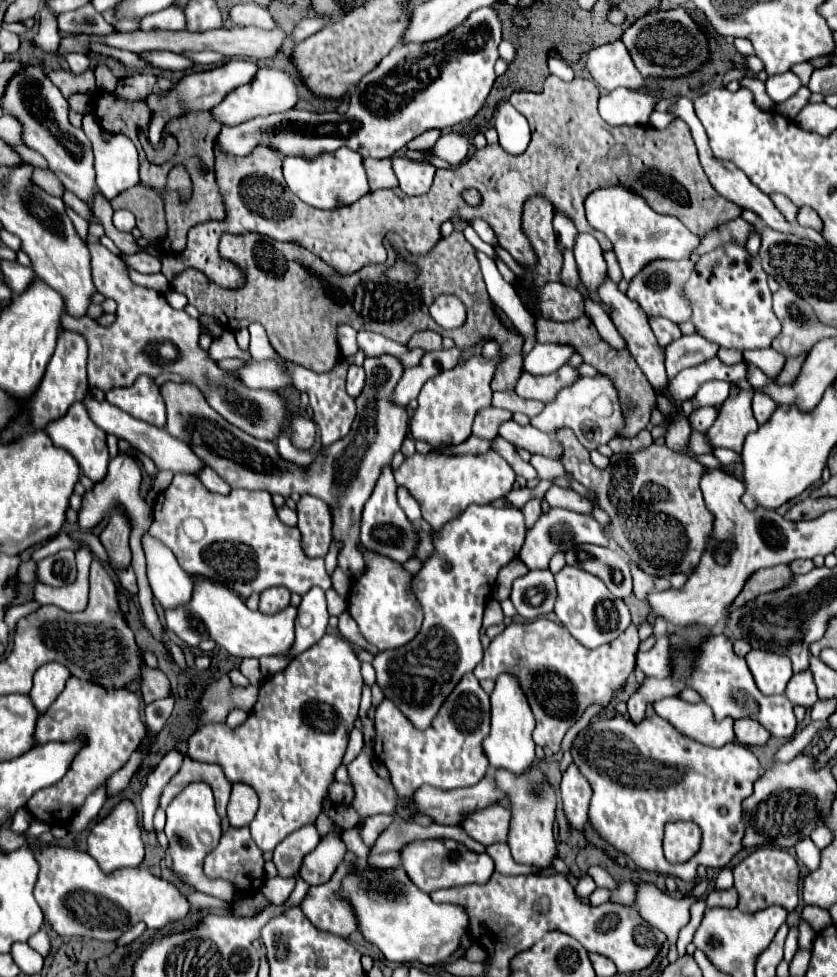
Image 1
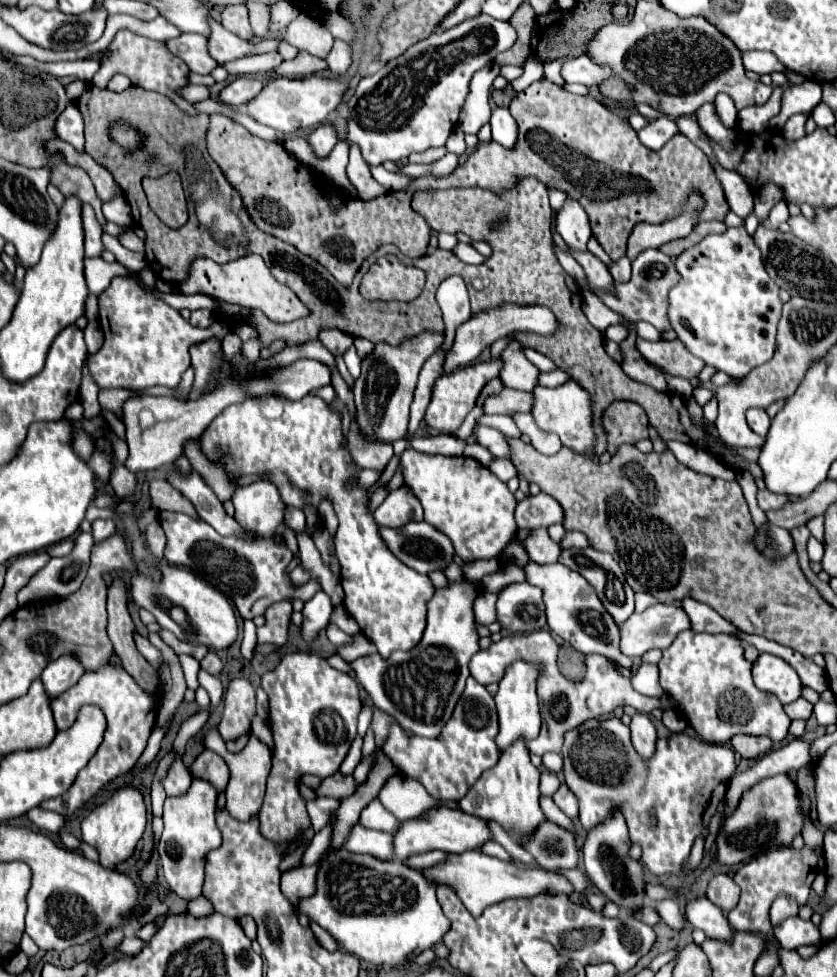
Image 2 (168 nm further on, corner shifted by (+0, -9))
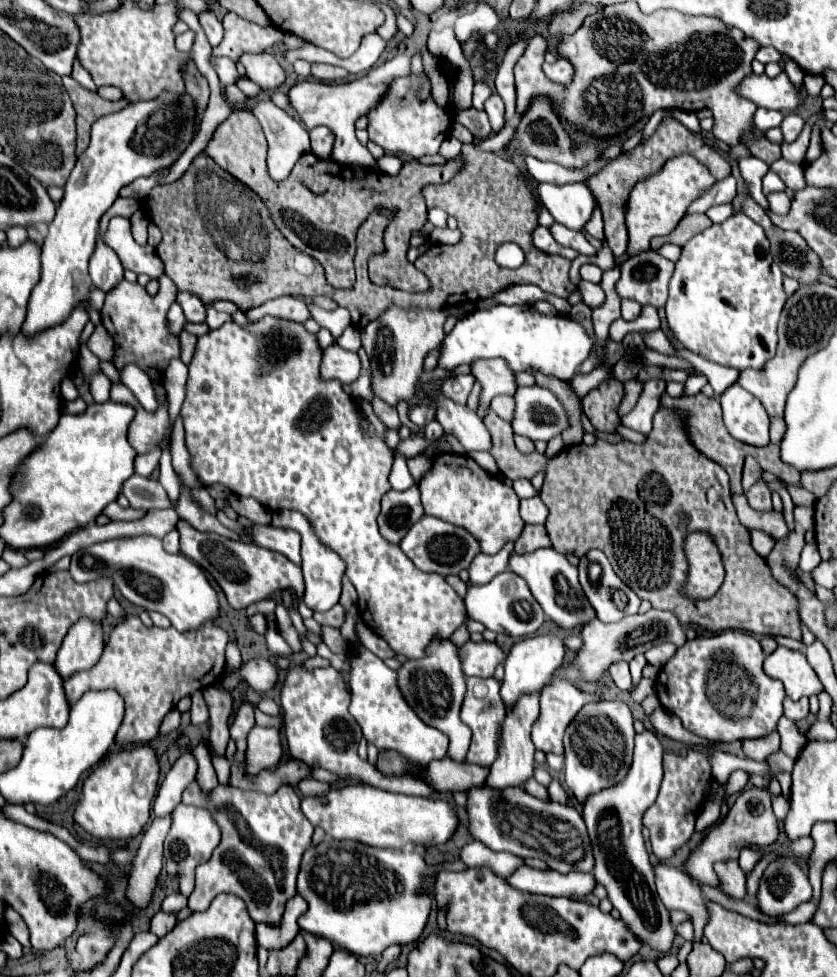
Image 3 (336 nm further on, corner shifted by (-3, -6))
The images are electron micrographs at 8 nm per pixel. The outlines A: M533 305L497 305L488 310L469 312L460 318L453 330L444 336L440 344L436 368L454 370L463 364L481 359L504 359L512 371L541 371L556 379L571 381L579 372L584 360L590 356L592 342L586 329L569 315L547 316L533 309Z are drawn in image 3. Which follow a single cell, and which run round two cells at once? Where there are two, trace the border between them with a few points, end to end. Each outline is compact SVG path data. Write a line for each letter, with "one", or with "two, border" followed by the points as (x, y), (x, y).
A: one

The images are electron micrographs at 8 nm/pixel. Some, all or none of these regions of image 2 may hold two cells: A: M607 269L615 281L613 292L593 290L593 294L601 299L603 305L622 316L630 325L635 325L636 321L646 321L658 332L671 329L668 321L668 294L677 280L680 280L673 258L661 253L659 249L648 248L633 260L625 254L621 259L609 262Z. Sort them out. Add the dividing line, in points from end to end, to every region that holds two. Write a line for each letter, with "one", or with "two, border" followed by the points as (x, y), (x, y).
A: two, border (631, 260), (629, 278), (625, 282), (615, 282)

